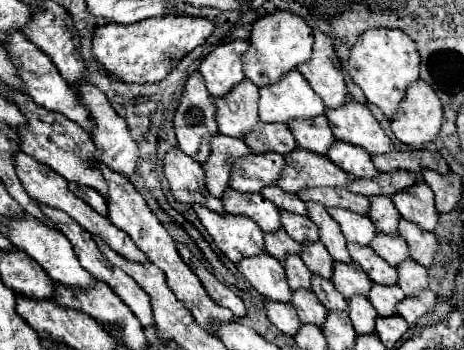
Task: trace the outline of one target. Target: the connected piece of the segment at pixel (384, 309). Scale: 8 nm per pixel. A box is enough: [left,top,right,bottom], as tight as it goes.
[368,284,404,318]

